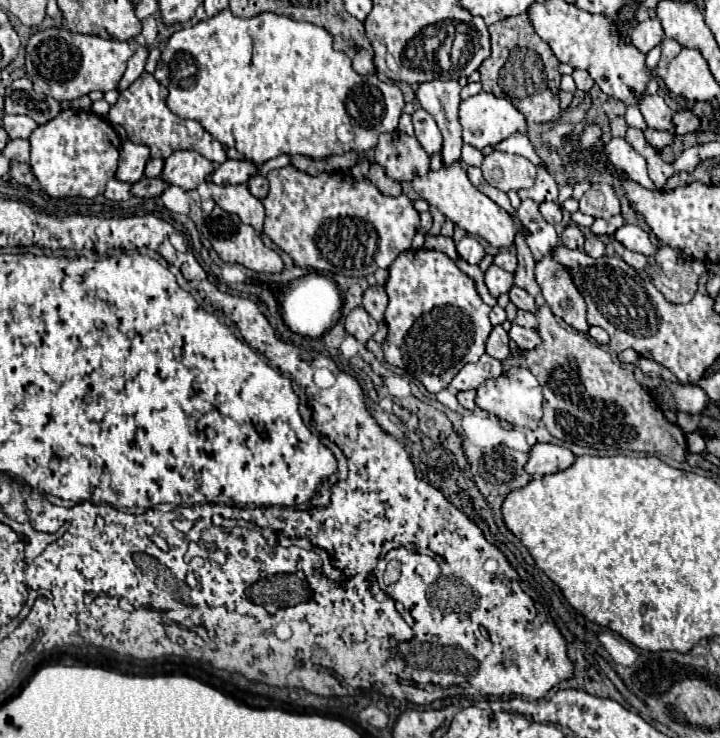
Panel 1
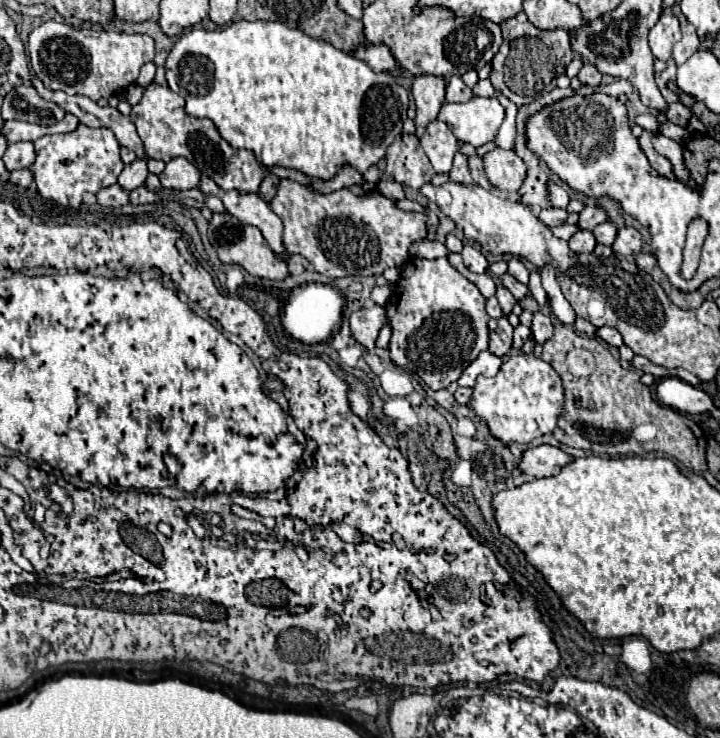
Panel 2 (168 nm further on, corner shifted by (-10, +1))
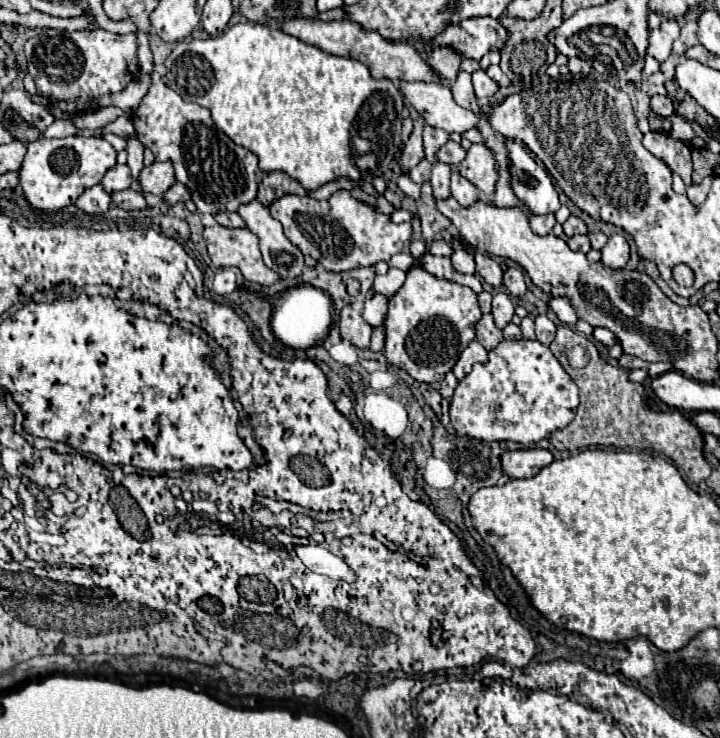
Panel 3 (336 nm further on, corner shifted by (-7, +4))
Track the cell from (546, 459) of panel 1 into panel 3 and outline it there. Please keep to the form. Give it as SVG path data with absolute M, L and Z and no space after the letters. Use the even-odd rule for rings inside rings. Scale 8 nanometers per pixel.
M544 448L510 450L502 454L502 468L510 478L532 478L552 462L552 452Z

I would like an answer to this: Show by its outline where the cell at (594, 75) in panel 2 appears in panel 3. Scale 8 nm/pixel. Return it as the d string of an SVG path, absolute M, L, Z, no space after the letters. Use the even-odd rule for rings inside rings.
M570 58L568 60L568 68L570 68L570 72L572 72L572 76L586 76L590 70L592 70L592 66L588 64L588 62L584 62L584 60L580 60L580 58Z

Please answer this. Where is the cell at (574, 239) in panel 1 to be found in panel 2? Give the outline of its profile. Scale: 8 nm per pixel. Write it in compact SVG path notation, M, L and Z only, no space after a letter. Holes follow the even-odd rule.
M577 231L571 239L569 239L569 249L575 253L593 253L597 241L593 237L591 231Z

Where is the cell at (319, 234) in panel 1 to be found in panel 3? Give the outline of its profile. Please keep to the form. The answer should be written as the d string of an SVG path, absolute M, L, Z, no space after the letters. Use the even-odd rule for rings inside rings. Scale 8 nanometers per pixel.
M338 190L330 200L314 200L310 196L284 194L270 204L270 214L284 226L286 238L300 248L302 254L312 256L330 272L348 272L356 268L374 266L380 260L388 262L394 254L408 250L412 236L412 222L394 224L388 214L378 212L360 200L354 200L348 190Z

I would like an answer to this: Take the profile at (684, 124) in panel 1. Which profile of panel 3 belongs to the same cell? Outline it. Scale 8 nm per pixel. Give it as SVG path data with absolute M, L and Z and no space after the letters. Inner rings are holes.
M652 96L650 106L652 106L654 114L664 116L664 118L668 118L668 116L672 116L676 112L674 110L674 104L672 104L672 100L668 96Z

